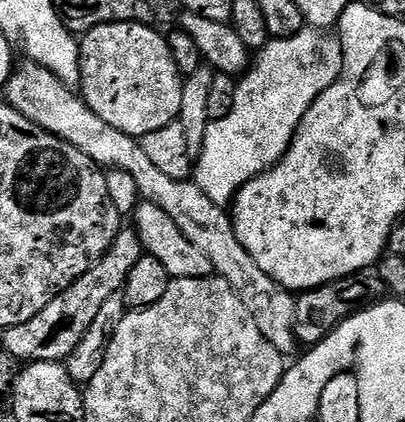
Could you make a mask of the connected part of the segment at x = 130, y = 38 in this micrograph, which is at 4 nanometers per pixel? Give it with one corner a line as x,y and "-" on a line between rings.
110,23
83,34
78,89
94,115
106,119
110,127
137,139
166,127
179,118
183,86
184,77
175,65
168,38
156,27

